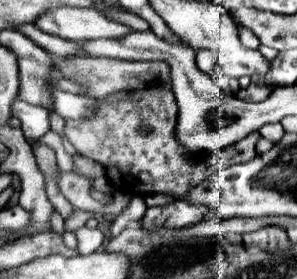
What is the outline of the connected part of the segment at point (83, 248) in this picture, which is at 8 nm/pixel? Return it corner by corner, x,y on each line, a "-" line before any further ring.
87,226
75,230
73,234
79,242
79,254
91,254
91,252
99,250
101,244
103,244
103,238
105,238
99,228
93,230
93,228
87,228

